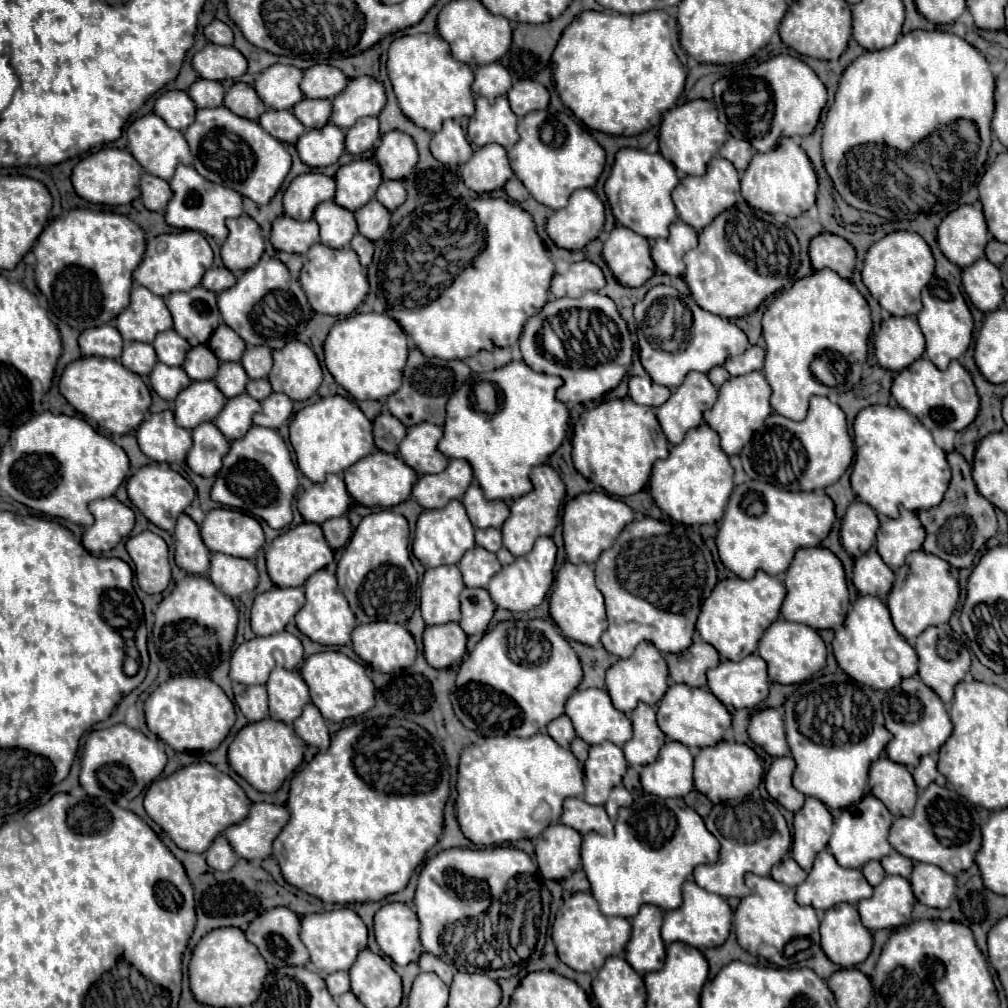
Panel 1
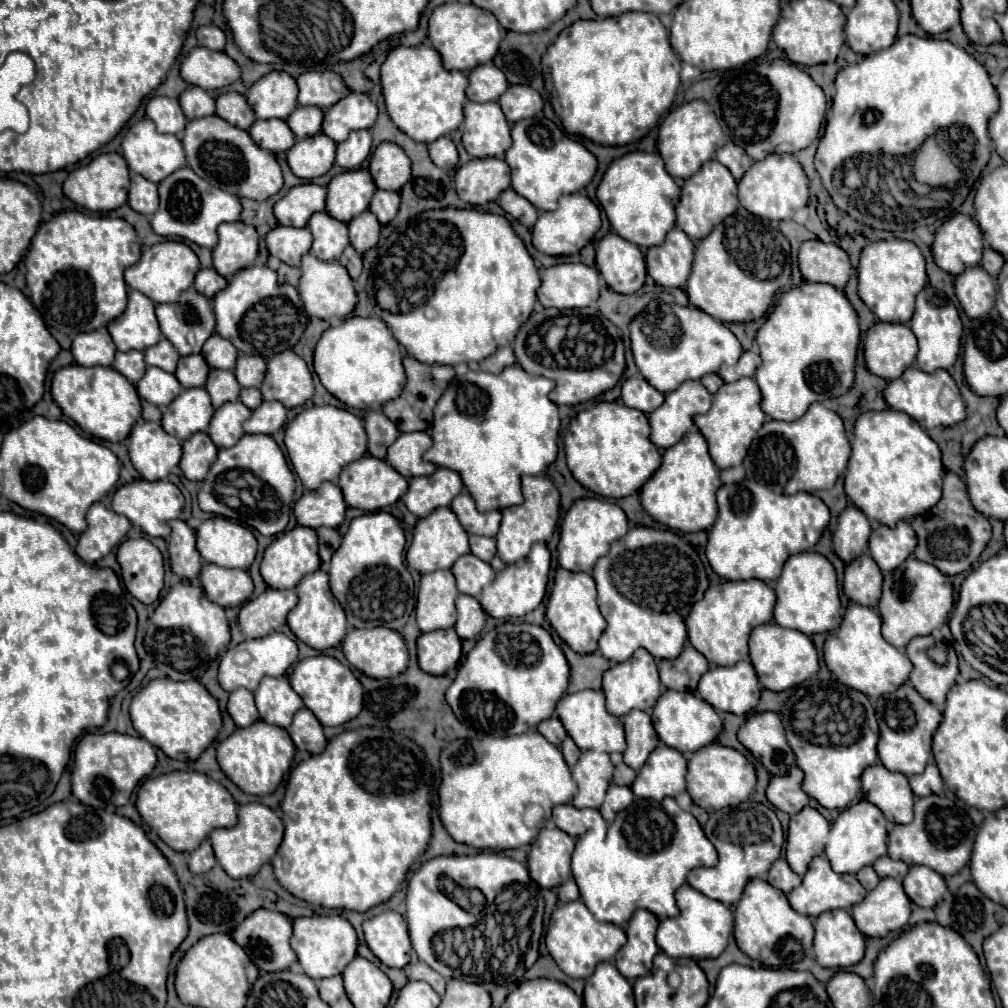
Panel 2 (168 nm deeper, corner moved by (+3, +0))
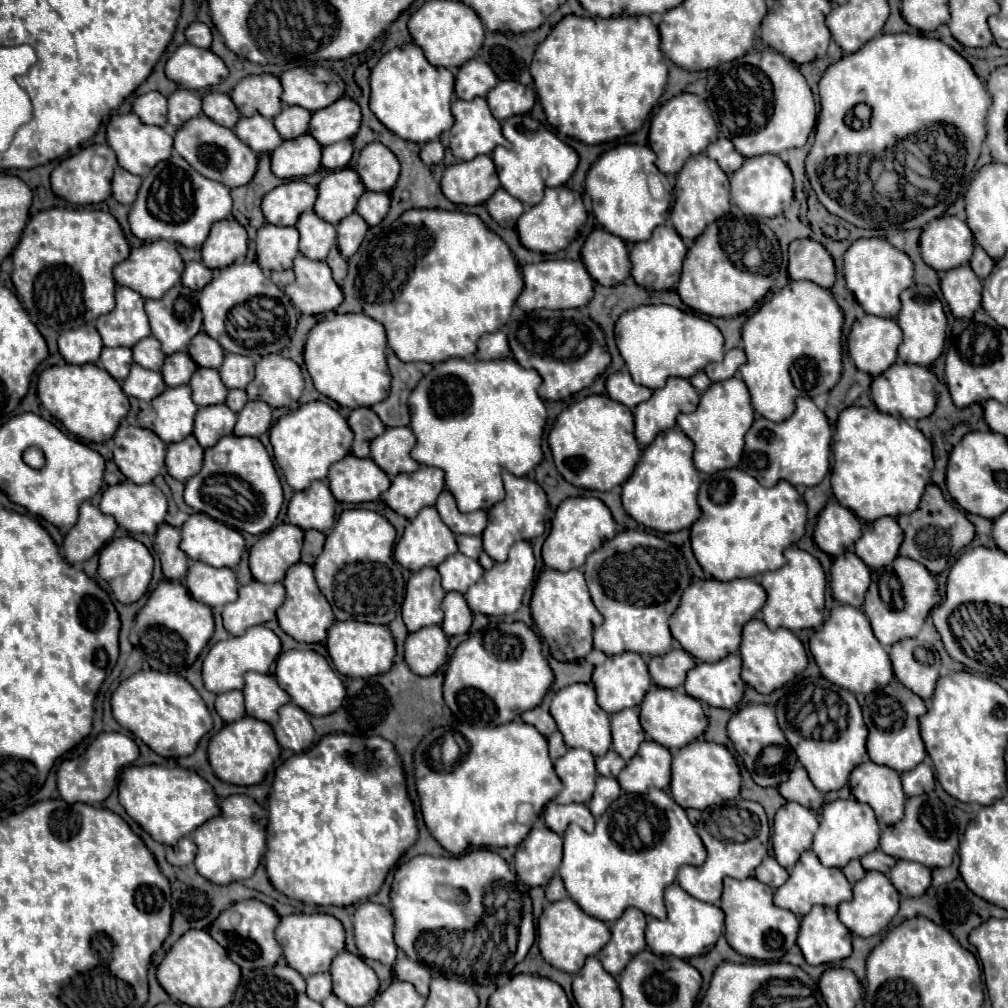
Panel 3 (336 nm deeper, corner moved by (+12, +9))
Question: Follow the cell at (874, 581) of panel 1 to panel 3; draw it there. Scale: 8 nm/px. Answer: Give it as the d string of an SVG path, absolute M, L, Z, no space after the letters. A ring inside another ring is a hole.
M846 551L836 557L830 569L830 591L840 603L862 607L866 591L870 585L870 569L856 557L856 553Z

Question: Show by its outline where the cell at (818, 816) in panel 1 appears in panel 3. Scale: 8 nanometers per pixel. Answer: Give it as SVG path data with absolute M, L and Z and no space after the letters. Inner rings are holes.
M786 803L774 815L772 849L784 869L792 869L798 857L810 849L818 829L818 817L800 803Z

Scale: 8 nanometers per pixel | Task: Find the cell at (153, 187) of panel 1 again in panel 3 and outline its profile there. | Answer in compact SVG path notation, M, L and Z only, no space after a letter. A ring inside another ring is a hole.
M116 167L112 179L112 197L122 205L132 205L138 189L140 189L140 177L124 171L122 167Z

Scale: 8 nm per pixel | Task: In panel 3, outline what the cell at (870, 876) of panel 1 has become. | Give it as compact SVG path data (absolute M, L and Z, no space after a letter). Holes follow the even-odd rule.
M850 861L844 869L842 869L842 873L846 875L846 879L848 879L848 883L850 885L854 885L854 883L858 883L864 875L866 875L866 871L864 871L864 867L860 865L860 861Z

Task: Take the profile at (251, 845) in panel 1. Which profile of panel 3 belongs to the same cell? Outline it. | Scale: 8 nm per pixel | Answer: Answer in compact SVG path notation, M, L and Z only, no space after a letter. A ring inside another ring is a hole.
M232 795L224 799L220 803L220 815L212 817L208 823L198 827L198 841L204 853L196 853L194 857L196 871L204 879L216 885L244 881L252 877L264 853L266 825L268 825L268 813L252 797Z

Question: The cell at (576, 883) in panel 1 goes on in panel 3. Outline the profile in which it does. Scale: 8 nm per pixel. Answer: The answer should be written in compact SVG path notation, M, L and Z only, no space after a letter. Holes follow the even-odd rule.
M554 875L554 877L552 877L552 881L550 881L548 887L544 889L544 893L546 893L546 899L548 899L548 901L560 901L560 899L566 899L566 897L568 897L560 875Z

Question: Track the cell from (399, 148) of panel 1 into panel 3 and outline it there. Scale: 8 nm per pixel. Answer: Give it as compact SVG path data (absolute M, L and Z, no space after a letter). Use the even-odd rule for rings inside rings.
M370 143L360 151L356 173L364 187L374 193L390 193L400 175L396 155L382 143Z

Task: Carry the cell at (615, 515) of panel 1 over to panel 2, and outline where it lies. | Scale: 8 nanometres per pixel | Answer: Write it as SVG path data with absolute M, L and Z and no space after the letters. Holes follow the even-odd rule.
M581 498L575 500L561 524L561 540L557 546L557 560L563 568L571 572L591 572L595 562L609 552L609 544L629 530L629 520L625 512L601 498Z

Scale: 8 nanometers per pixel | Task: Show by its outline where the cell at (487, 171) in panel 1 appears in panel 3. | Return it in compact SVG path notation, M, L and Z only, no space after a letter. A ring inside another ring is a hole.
M478 155L472 161L460 161L444 169L442 193L456 205L482 205L500 187L494 163L488 155Z

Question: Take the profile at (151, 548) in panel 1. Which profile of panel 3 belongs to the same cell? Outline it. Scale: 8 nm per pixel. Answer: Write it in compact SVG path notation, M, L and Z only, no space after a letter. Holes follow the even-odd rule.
M132 537L114 539L100 551L100 561L98 561L100 585L112 595L112 599L116 599L122 605L130 605L146 593L152 579L152 569L154 569L154 559L150 551Z

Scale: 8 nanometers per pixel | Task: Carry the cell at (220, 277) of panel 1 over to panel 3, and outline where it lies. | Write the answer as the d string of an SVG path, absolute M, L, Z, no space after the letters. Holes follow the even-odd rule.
M200 261L186 263L186 269L182 273L184 287L188 287L192 291L202 291L204 285L210 283L210 279L212 279L212 271L208 267L204 267L204 263L200 263Z

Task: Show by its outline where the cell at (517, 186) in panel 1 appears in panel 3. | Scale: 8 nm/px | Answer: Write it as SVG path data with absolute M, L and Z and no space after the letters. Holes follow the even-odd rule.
M498 189L488 201L486 201L486 209L490 213L490 217L500 225L500 227L514 227L516 219L524 213L522 203L508 195L504 189Z

